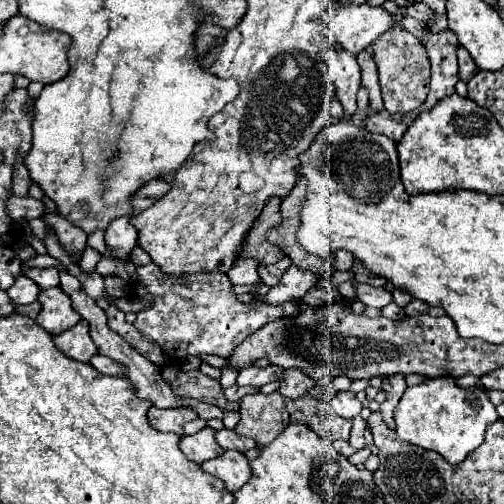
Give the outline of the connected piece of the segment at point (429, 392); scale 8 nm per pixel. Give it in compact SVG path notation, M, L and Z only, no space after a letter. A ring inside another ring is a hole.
M450 376L426 378L418 386L408 386L394 412L396 434L400 440L426 450L436 450L450 464L460 464L466 454L476 450L484 442L488 426L496 420L498 414L484 392L478 394L478 402L470 400L470 392L460 388Z

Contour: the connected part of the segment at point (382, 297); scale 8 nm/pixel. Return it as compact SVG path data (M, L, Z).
M358 284L356 292L358 292L358 300L362 300L364 306L384 308L386 304L392 302L392 294L386 288L378 288L372 284Z

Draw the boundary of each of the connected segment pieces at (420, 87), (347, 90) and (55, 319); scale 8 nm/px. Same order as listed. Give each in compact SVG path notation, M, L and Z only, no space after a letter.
M394 28L394 32L386 32L382 40L374 40L370 48L374 54L372 58L378 66L384 108L390 114L406 114L418 108L426 100L426 92L430 84L430 58L426 54L424 44L404 28Z
M342 48L324 50L320 56L328 66L326 80L336 86L336 94L344 106L344 112L352 116L356 112L356 92L360 88L360 66L356 56L350 56L350 52Z
M60 286L40 290L38 302L40 302L42 310L40 310L36 322L42 328L46 328L46 332L50 332L50 334L64 332L66 328L78 324L78 320L80 320L80 316L74 312L74 308L70 304L70 298L62 292Z

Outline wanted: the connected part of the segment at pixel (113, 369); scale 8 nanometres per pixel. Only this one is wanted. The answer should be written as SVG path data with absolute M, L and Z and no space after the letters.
M94 356L94 358L90 360L90 364L92 364L100 374L122 376L122 378L126 378L126 368L124 368L120 362L112 360L112 358L106 358L106 356Z

